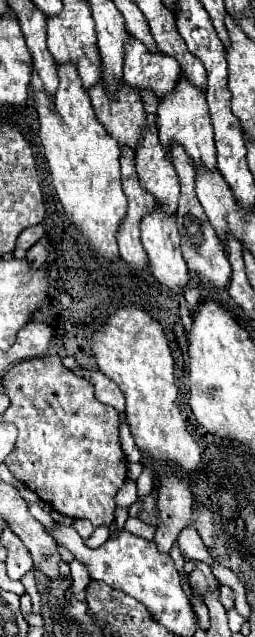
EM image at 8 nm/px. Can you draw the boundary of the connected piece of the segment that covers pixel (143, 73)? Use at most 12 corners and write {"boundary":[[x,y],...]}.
{"boundary":[[130,37],[124,83],[164,99],[180,81],[176,59]]}

